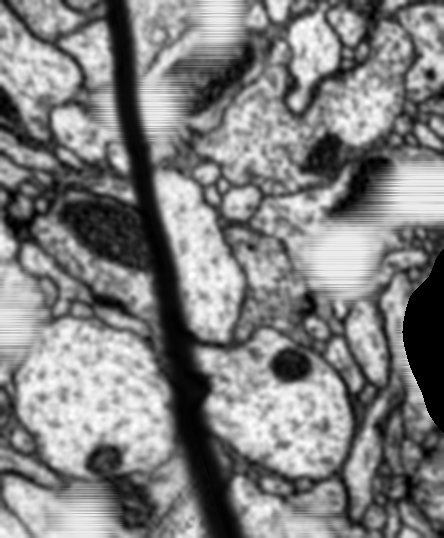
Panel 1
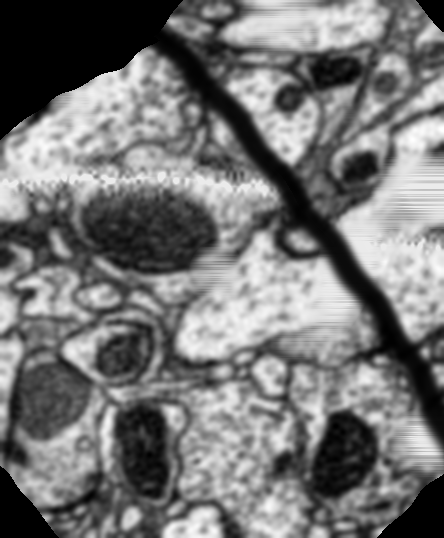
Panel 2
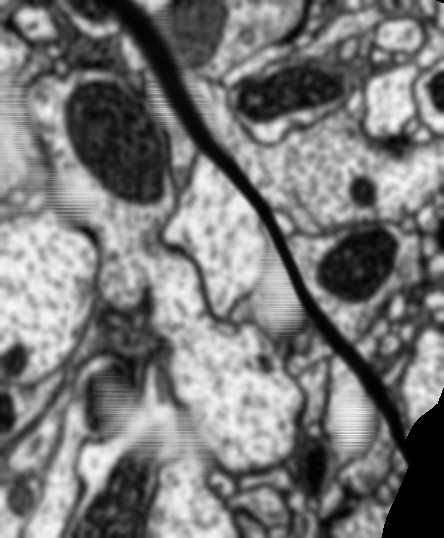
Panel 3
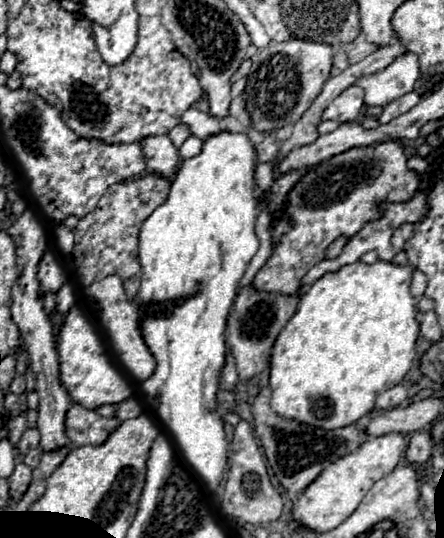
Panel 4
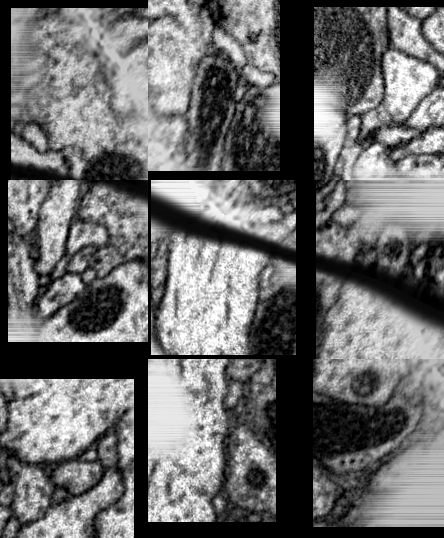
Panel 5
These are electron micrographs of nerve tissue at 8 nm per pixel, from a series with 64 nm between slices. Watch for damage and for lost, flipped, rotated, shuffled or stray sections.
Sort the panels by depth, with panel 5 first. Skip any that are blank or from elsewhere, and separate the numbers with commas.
5, 4, 1, 2, 3

